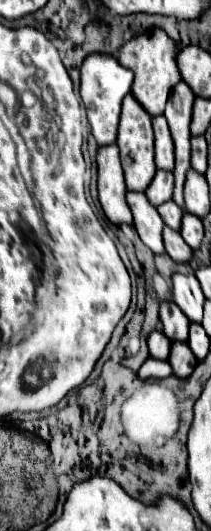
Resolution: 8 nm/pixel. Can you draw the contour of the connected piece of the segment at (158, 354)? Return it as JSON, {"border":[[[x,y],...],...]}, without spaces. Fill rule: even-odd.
{"border":[[[152,331],[148,337],[148,349],[154,359],[168,359],[170,339],[166,339],[166,335],[162,335],[162,331]]]}

